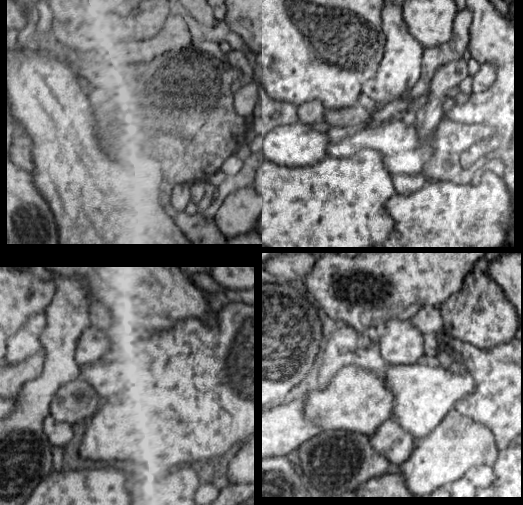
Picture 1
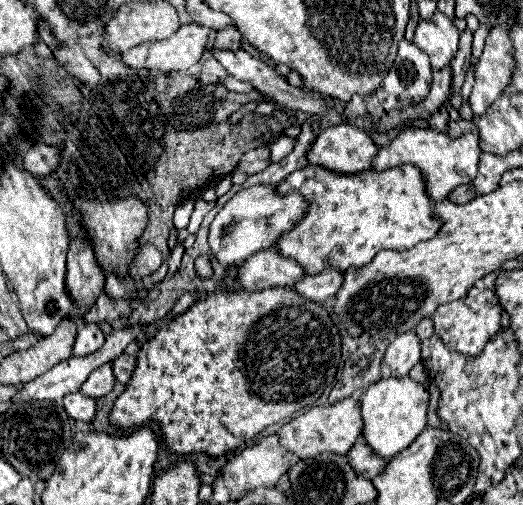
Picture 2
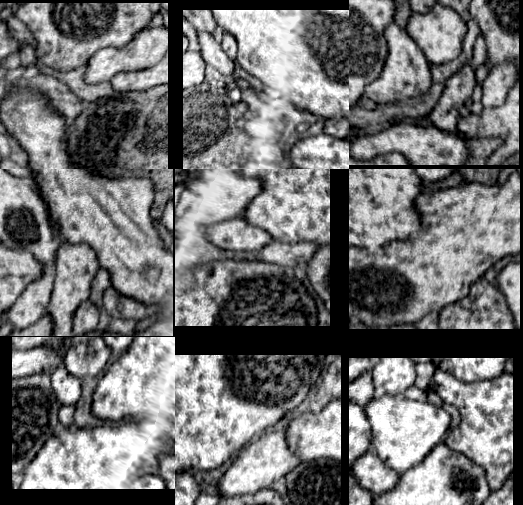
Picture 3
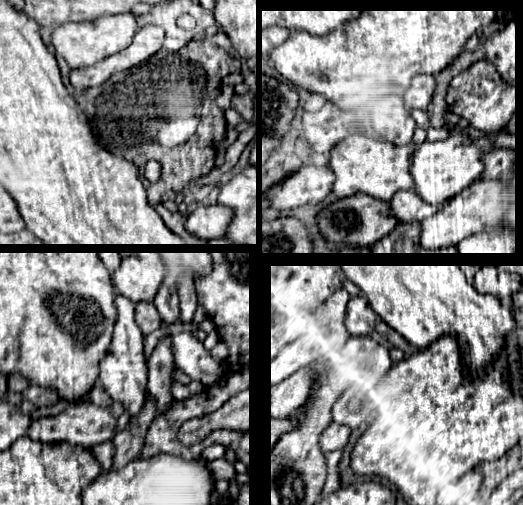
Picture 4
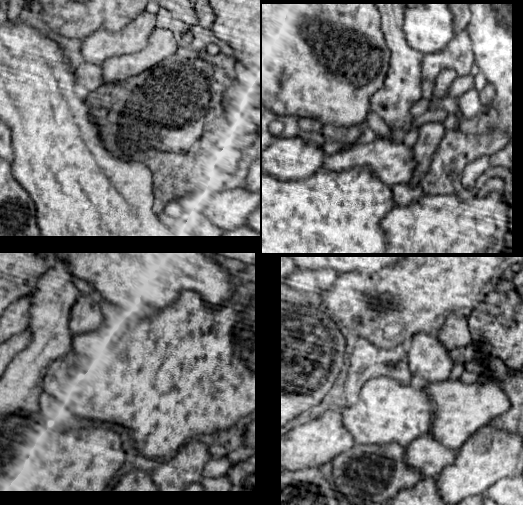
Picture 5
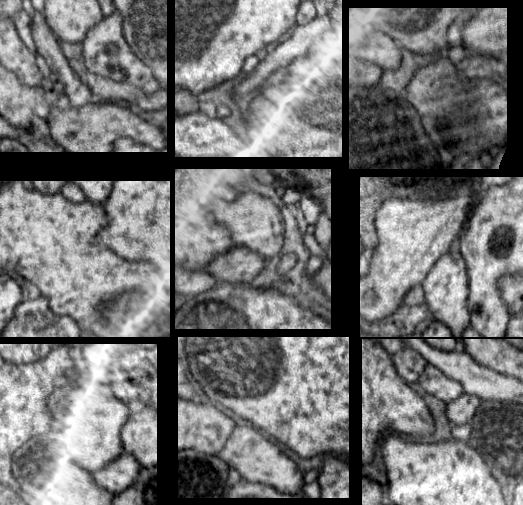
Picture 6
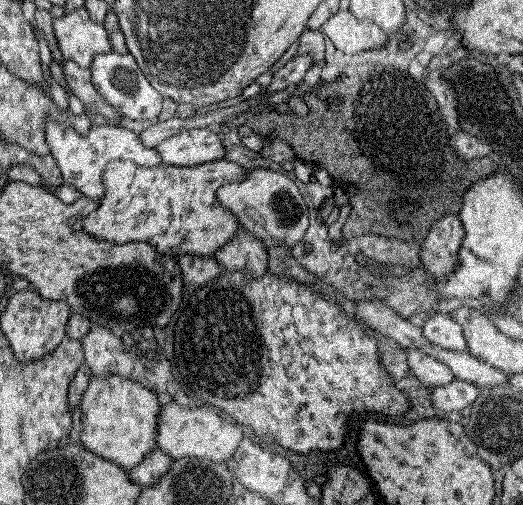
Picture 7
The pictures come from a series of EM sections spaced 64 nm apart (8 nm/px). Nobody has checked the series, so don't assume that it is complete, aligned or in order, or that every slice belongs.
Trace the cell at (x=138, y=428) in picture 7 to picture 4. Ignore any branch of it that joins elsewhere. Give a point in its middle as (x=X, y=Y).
(x=443, y=170)

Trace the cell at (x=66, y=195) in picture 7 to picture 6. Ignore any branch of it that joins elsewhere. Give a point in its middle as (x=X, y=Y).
(x=70, y=191)

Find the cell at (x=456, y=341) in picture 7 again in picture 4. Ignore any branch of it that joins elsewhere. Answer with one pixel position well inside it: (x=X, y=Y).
(x=361, y=318)

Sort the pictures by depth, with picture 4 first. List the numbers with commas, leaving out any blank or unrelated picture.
4, 5, 1, 3, 6, 2, 7

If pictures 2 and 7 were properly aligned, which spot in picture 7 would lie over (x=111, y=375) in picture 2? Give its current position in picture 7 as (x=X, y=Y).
(x=416, y=369)

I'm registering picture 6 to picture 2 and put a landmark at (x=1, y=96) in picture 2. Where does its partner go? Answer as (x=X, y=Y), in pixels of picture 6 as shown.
(x=496, y=104)

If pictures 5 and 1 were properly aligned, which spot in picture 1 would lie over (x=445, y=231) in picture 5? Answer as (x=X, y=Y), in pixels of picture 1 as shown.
(x=441, y=220)

